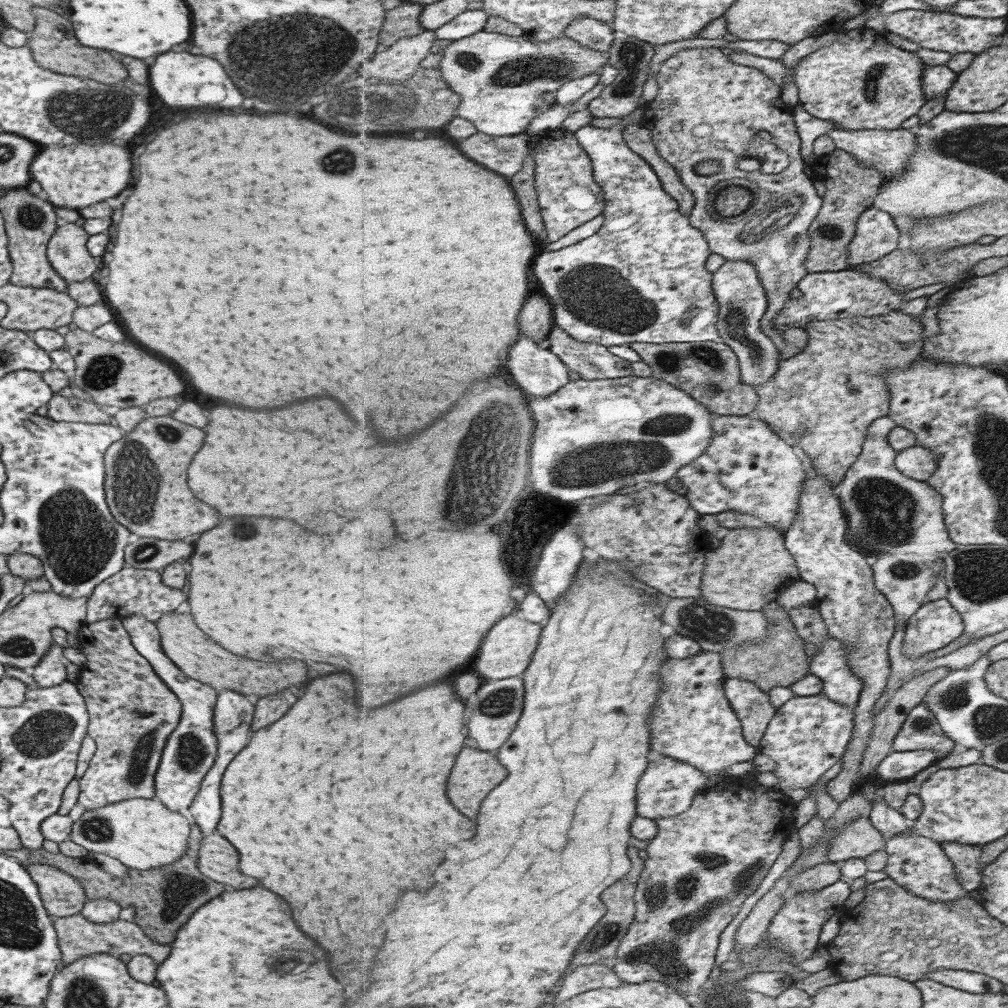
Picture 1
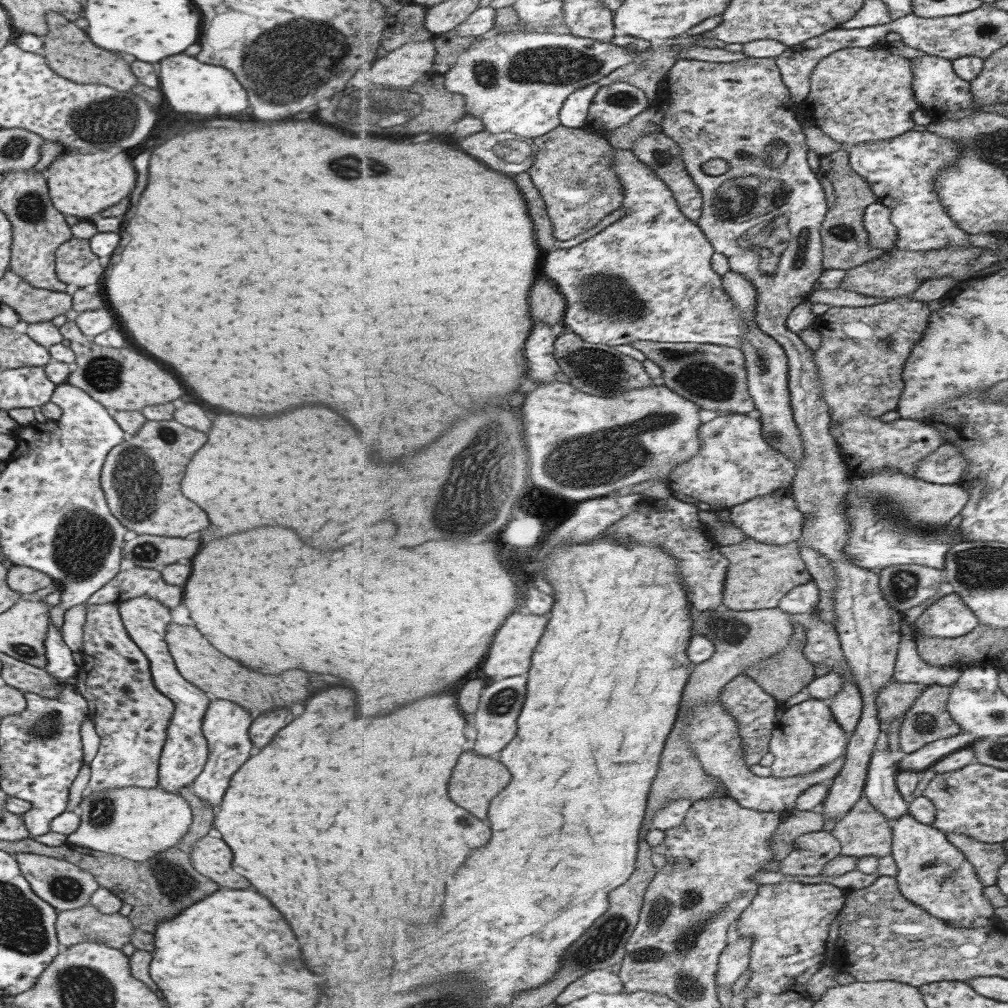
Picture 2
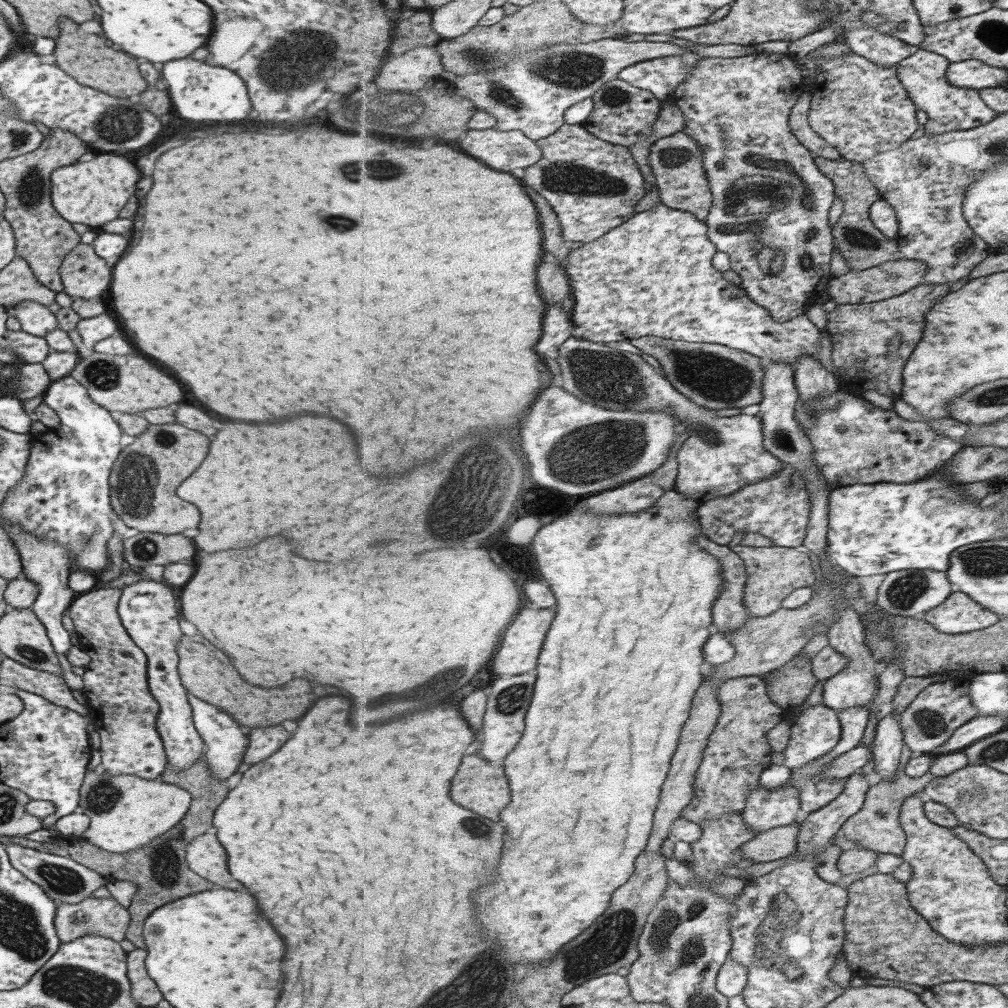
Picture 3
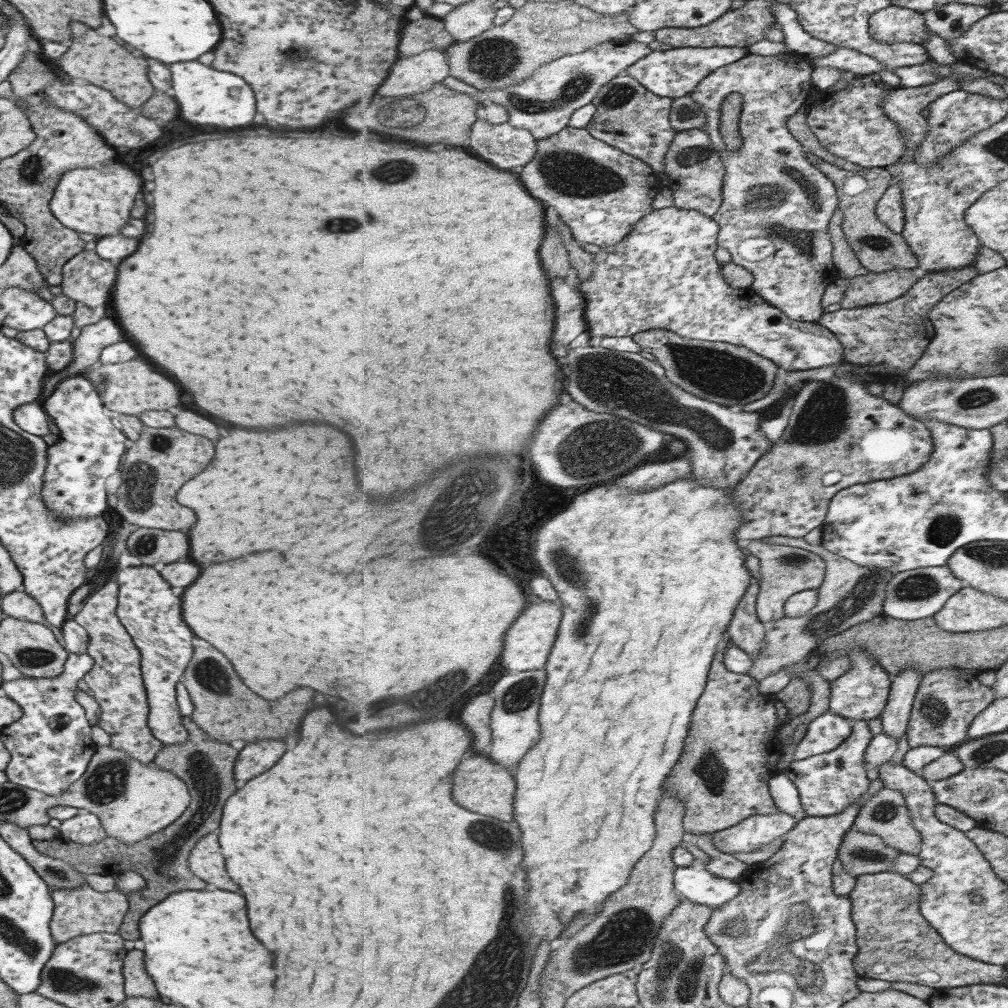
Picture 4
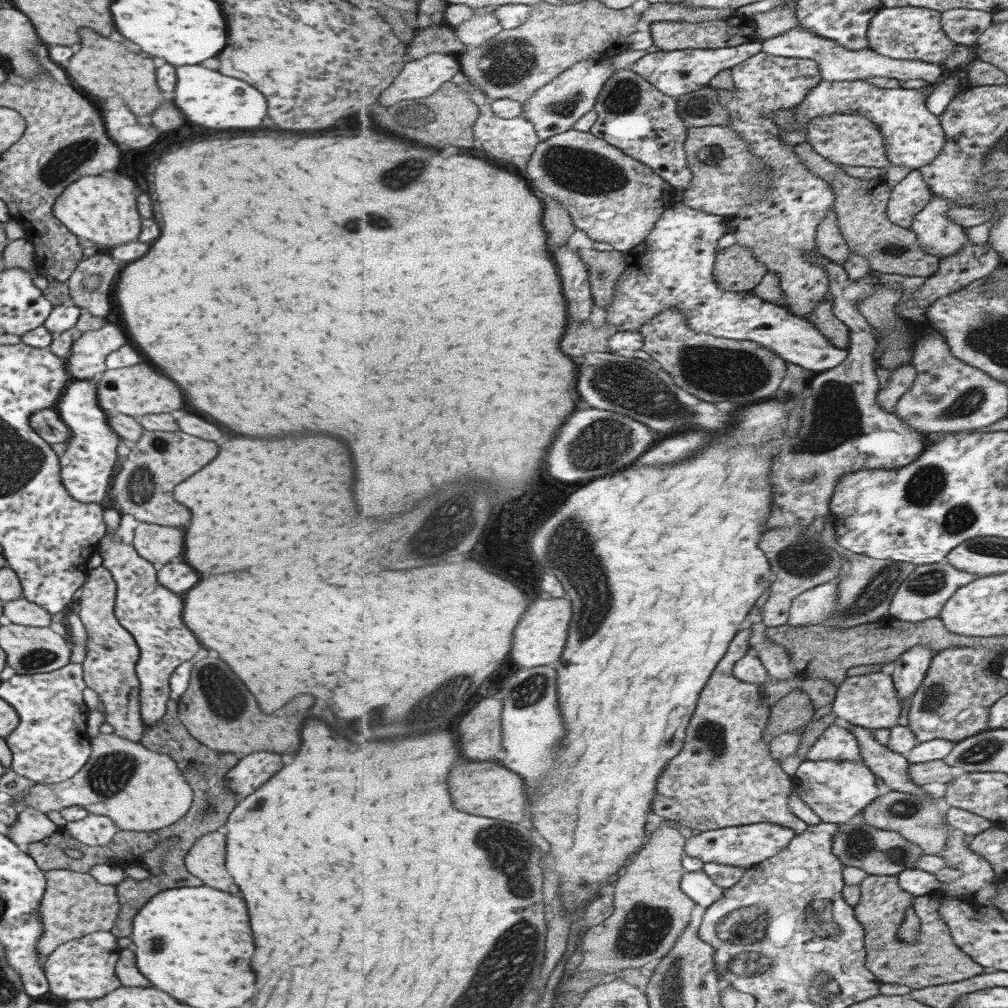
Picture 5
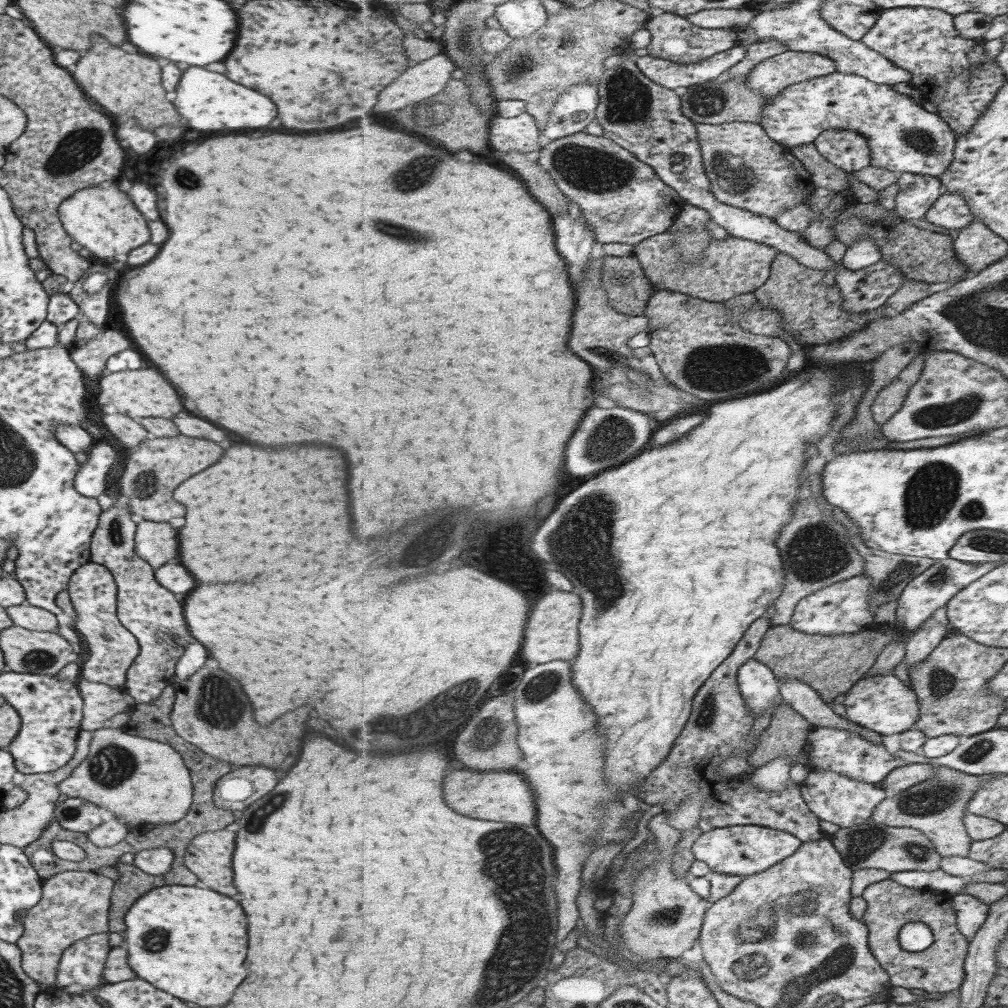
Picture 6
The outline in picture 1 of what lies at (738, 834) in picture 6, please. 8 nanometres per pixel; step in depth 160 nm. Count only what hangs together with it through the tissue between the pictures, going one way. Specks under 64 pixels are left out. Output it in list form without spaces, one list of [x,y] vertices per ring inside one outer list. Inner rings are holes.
[[[707,650],[691,658],[668,658],[660,670],[664,682],[660,701],[649,719],[653,750],[692,764],[707,776],[726,775],[730,766],[751,761],[759,753],[759,748],[747,743],[741,720],[727,698],[722,659],[722,653]]]

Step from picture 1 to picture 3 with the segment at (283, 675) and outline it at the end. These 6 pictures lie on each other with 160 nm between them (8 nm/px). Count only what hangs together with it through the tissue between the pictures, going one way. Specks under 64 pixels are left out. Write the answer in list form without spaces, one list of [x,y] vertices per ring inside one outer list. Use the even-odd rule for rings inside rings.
[[[182,635],[176,646],[176,653],[178,654],[178,677],[187,694],[192,694],[195,698],[216,706],[239,724],[239,727],[265,728],[265,726],[279,724],[283,720],[299,718],[303,714],[303,710],[307,710],[307,706],[311,706],[311,702],[315,700],[315,696],[311,694],[311,688],[305,680],[293,680],[291,684],[273,688],[273,690],[263,690],[263,688],[245,684],[239,678],[239,674],[235,672],[235,668],[229,664],[227,656],[223,652],[219,652],[215,646],[211,646],[201,636]],[[281,700],[287,702],[287,706],[289,706],[287,710],[279,710]]]

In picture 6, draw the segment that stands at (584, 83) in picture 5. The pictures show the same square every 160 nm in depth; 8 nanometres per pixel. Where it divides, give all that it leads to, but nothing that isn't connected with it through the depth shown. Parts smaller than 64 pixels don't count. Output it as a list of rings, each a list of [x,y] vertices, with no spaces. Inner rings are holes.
[[[586,82],[561,94],[548,117],[543,135],[555,141],[585,131],[597,118],[599,87],[599,82]]]

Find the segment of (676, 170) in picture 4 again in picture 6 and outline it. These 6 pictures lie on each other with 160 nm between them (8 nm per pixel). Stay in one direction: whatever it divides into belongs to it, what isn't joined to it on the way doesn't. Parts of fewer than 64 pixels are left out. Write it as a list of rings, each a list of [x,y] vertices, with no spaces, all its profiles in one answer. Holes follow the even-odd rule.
[[[730,122],[714,125],[711,123],[698,124],[706,173],[712,182],[714,195],[724,203],[736,206],[764,217],[778,216],[784,210],[791,210],[802,204],[812,192],[816,190],[816,184],[808,168],[793,153],[791,148],[772,139],[762,123],[754,122]]]

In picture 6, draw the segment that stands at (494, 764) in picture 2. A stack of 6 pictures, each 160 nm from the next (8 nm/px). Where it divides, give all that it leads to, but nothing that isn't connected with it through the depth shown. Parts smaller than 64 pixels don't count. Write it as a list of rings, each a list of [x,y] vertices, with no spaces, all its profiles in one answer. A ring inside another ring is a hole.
[[[457,770],[447,776],[447,804],[459,814],[467,814],[471,818],[487,818],[495,822],[509,824],[536,824],[537,804],[535,794],[529,784],[519,774],[513,772],[475,772],[475,770]]]

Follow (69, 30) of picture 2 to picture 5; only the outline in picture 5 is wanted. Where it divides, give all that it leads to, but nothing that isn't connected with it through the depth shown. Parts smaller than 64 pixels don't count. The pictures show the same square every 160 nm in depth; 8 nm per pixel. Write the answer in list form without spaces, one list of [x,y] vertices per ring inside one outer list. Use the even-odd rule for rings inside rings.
[[[89,30],[87,36],[81,38],[81,50],[75,52],[65,66],[65,72],[71,76],[85,92],[91,96],[97,96],[100,100],[117,96],[125,102],[125,106],[135,116],[147,116],[159,104],[163,104],[163,96],[155,84],[155,66],[153,60],[141,58],[129,50],[125,50],[123,44],[111,42],[95,32]],[[105,64],[105,68],[101,68]],[[89,68],[89,70],[87,70]],[[85,72],[85,74],[83,74]]]

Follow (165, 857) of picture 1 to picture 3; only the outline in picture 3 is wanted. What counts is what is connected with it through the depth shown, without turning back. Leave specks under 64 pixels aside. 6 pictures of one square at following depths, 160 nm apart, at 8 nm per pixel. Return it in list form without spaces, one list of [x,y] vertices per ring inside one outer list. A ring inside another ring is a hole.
[[[101,765],[85,771],[78,791],[78,806],[83,809],[83,814],[89,817],[90,823],[87,830],[81,834],[83,840],[109,853],[133,853],[148,843],[151,838],[174,827],[185,816],[191,803],[190,795],[185,790],[159,779],[143,780],[137,777],[130,774],[110,775],[104,773]]]

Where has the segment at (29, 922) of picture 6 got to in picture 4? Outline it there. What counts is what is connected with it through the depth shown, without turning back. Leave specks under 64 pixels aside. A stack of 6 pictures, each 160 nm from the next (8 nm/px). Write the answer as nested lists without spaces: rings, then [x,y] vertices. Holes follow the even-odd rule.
[[[86,882],[72,889],[50,890],[50,897],[53,910],[48,925],[55,944],[79,935],[116,933],[128,909],[126,896],[122,892],[116,891],[115,888],[107,892],[97,892]]]

